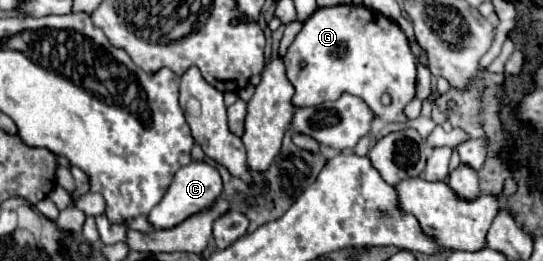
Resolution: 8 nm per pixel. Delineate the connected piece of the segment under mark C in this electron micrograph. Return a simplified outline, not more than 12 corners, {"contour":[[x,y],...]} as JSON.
{"contour":[[192,162],[152,208],[154,228],[174,228],[212,208],[220,172]]}

